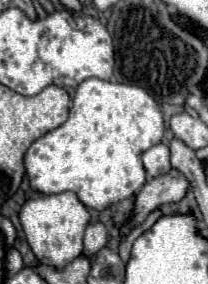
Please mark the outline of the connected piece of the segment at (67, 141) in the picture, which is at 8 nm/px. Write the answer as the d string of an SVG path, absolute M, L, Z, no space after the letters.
M89 78L77 86L67 122L35 140L25 152L29 186L47 196L71 190L85 208L101 212L145 184L141 154L161 142L163 130L163 114L143 88Z

